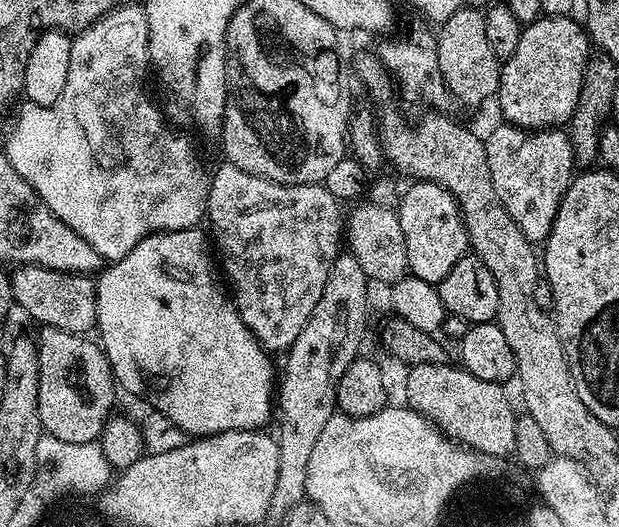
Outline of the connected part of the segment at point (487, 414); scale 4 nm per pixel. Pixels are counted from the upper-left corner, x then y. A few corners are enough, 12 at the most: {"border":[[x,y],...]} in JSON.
{"border":[[408,366],[407,405],[472,452],[515,451],[501,383]]}

